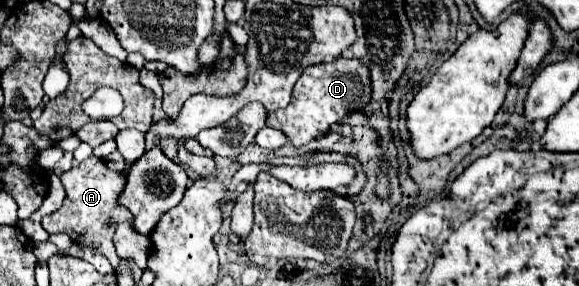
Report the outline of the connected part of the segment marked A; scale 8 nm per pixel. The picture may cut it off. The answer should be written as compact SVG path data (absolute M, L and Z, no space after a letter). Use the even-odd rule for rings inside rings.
M96 156L86 158L84 162L80 162L80 166L70 168L60 178L62 178L62 184L66 186L64 204L54 214L48 214L42 218L42 228L50 234L66 232L74 244L82 244L82 246L100 250L110 260L112 268L118 268L120 258L112 244L112 236L120 222L132 222L132 214L126 208L116 204L116 200L122 194L122 188L126 184L126 178L120 172L106 168L104 160L100 160Z

